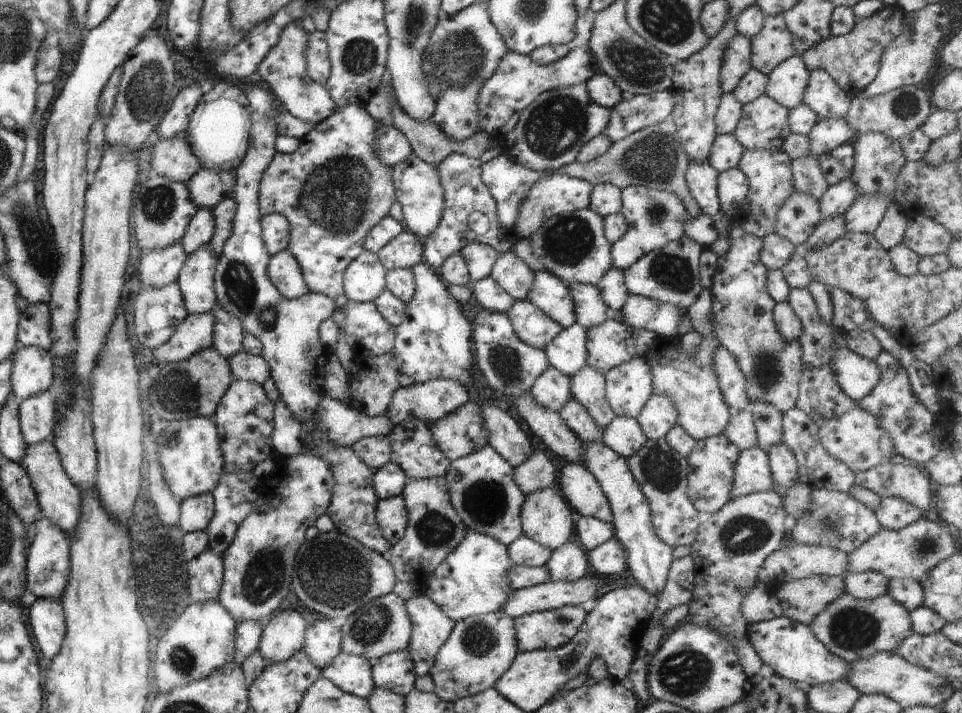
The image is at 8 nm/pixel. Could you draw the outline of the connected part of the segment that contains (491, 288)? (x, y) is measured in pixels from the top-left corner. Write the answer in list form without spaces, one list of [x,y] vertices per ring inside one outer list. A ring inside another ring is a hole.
[[[490,276],[470,282],[470,293],[481,308],[506,313],[515,302]]]

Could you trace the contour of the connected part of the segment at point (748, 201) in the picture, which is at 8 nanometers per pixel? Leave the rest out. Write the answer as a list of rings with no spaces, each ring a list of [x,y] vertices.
[[[744,149],[739,159],[739,170],[748,182],[748,189],[744,201],[736,210],[735,217],[740,220],[741,228],[756,237],[764,237],[774,232],[774,222],[777,211],[794,191],[790,171],[790,158],[781,150],[771,151]]]

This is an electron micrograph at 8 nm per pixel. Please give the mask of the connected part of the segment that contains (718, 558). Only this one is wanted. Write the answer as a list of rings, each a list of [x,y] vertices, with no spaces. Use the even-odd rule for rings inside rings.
[[[771,490],[759,491],[731,499],[719,510],[703,516],[696,530],[695,542],[690,545],[691,552],[688,557],[694,564],[696,576],[684,620],[694,625],[707,627],[724,637],[726,643],[737,655],[738,664],[741,665],[746,677],[762,673],[763,664],[746,639],[746,620],[740,611],[740,604],[746,592],[757,582],[756,572],[763,564],[765,557],[780,546],[782,536],[788,530],[788,524],[787,514],[779,496]]]

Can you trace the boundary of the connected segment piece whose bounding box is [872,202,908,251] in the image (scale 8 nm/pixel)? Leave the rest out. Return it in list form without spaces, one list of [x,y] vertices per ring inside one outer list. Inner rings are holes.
[[[895,202],[886,206],[886,211],[879,224],[872,232],[873,238],[879,243],[883,250],[897,246],[903,240],[904,228],[908,220],[899,210]]]

